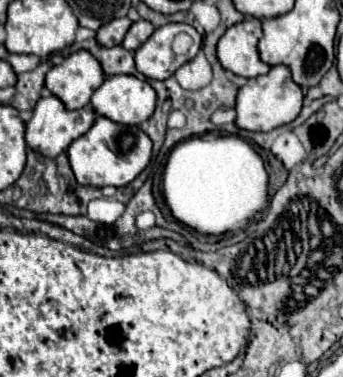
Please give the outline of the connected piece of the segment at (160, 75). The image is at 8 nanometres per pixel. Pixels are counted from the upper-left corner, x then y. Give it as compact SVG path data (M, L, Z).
M168 23L160 29L156 29L152 33L152 37L140 45L136 51L134 51L134 63L136 63L136 69L148 77L148 79L168 79L174 75L174 71L188 63L202 47L202 37L198 35L198 31L188 25L188 23Z

